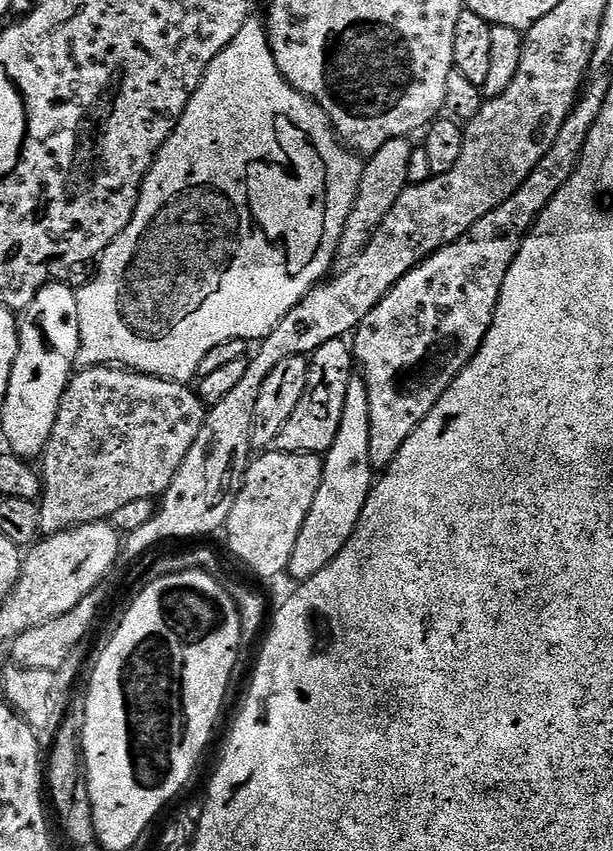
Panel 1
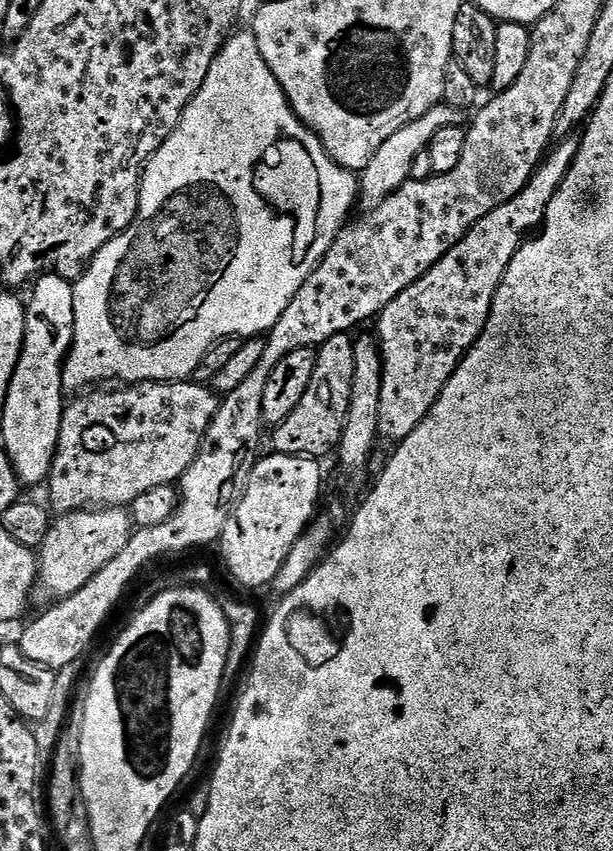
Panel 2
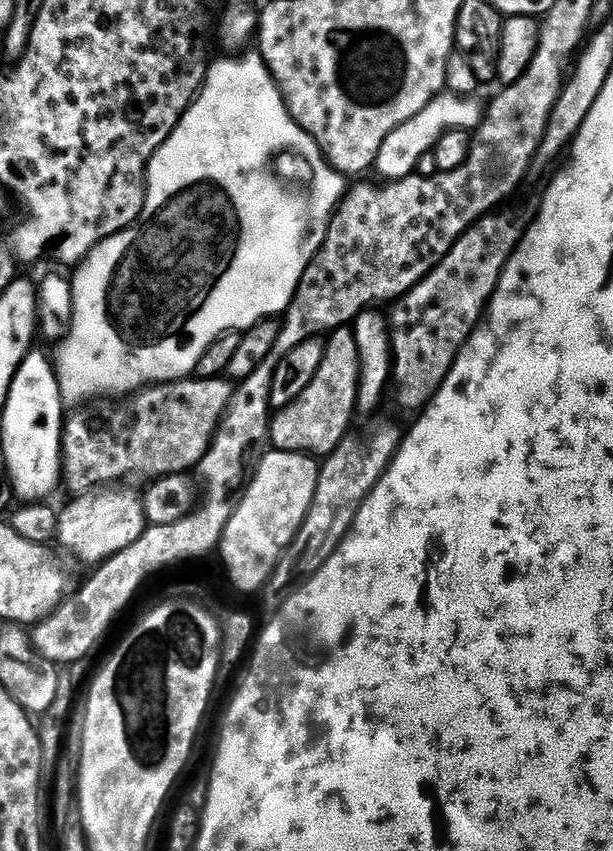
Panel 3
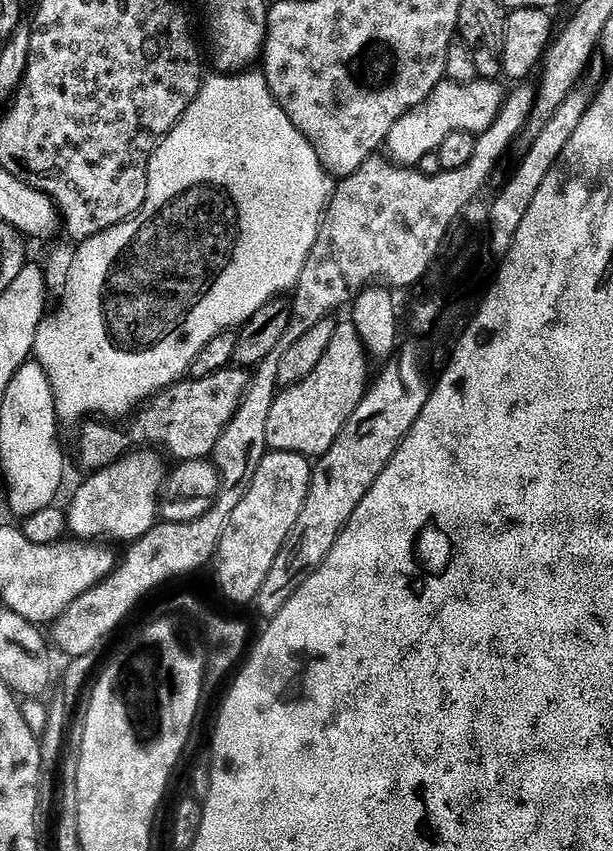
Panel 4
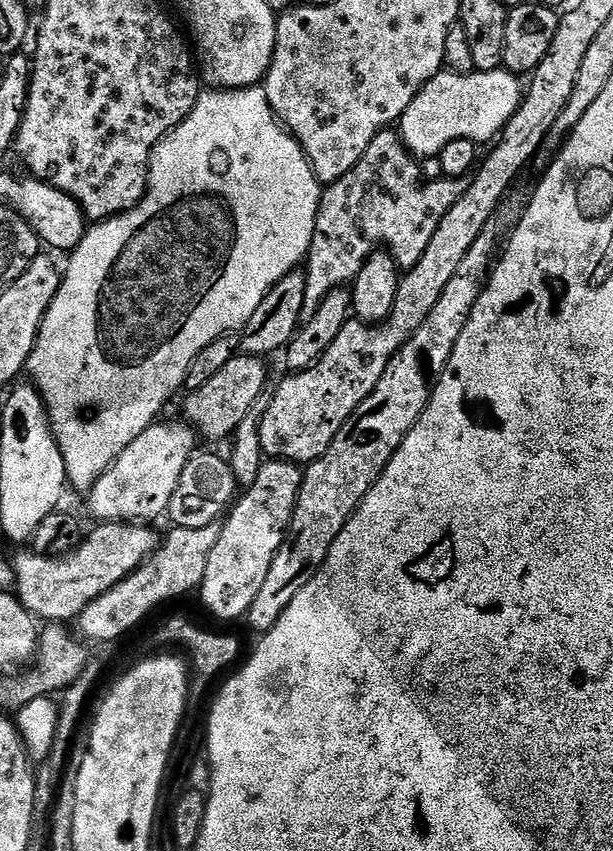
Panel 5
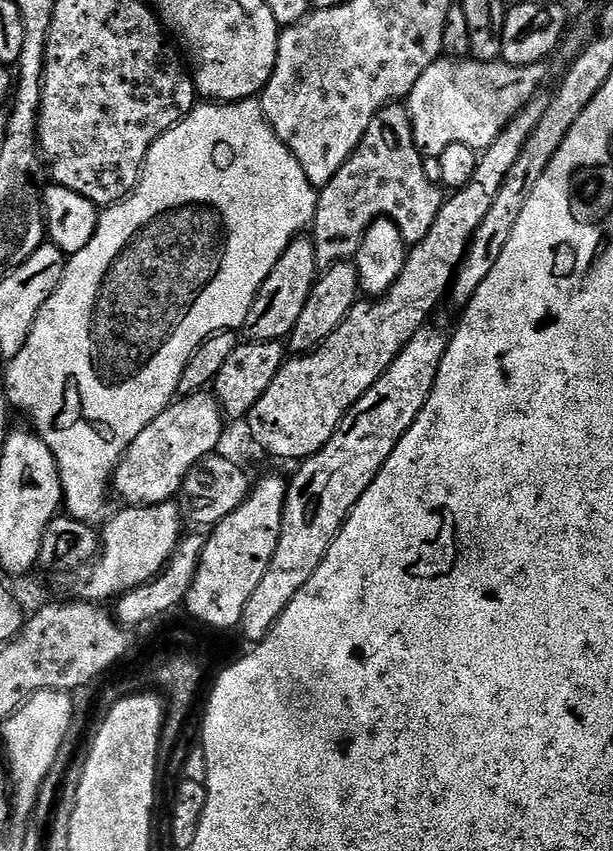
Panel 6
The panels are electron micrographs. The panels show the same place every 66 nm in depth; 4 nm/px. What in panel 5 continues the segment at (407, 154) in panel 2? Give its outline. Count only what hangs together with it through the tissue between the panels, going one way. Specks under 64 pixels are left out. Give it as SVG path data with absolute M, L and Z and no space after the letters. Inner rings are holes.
M505 67L489 72L440 71L424 84L398 121L398 131L405 148L416 158L436 158L443 148L455 140L495 141L524 97L525 85L522 80L520 84L520 80L517 73Z

